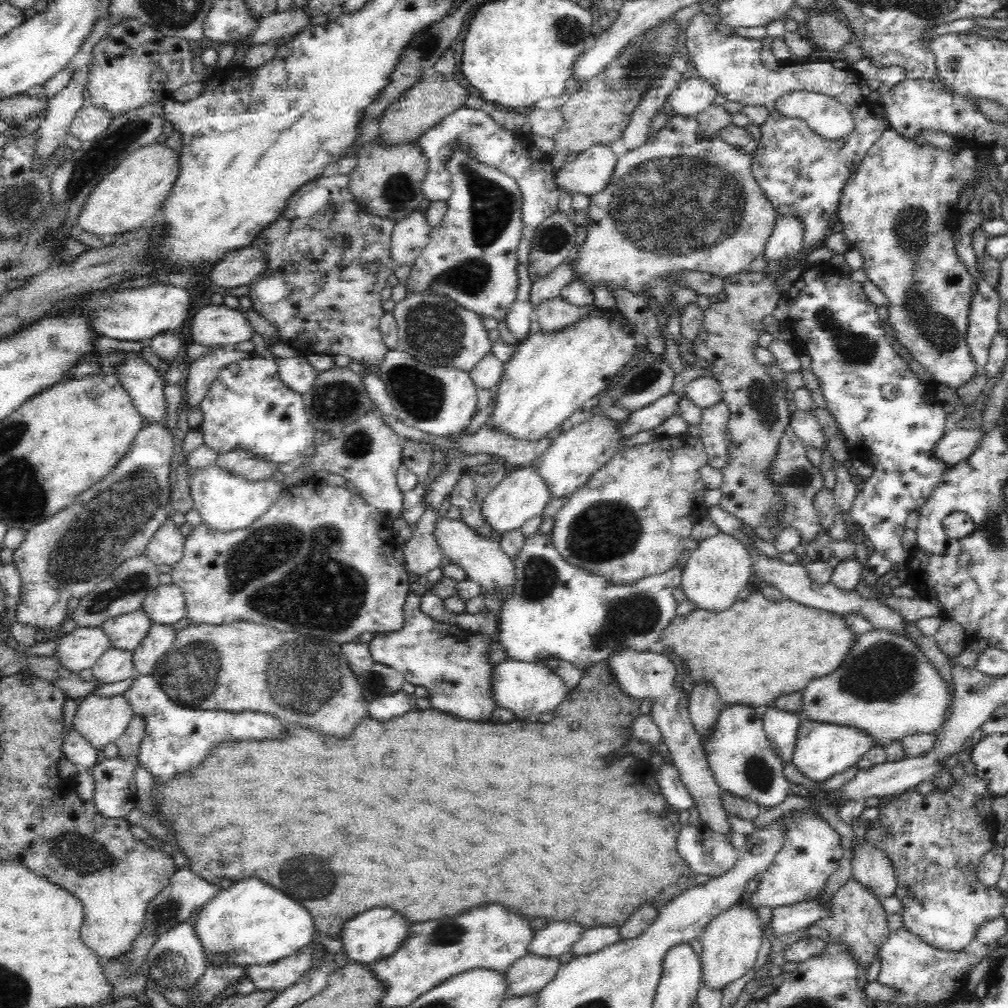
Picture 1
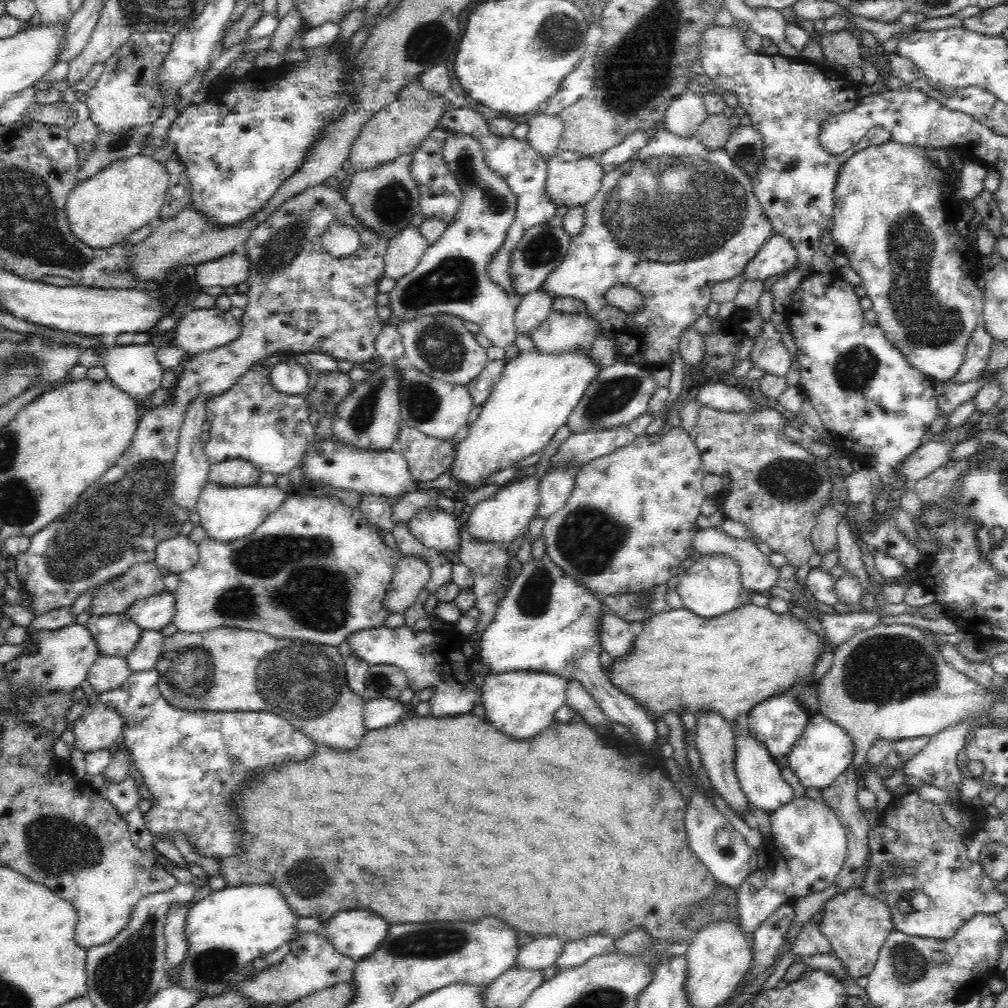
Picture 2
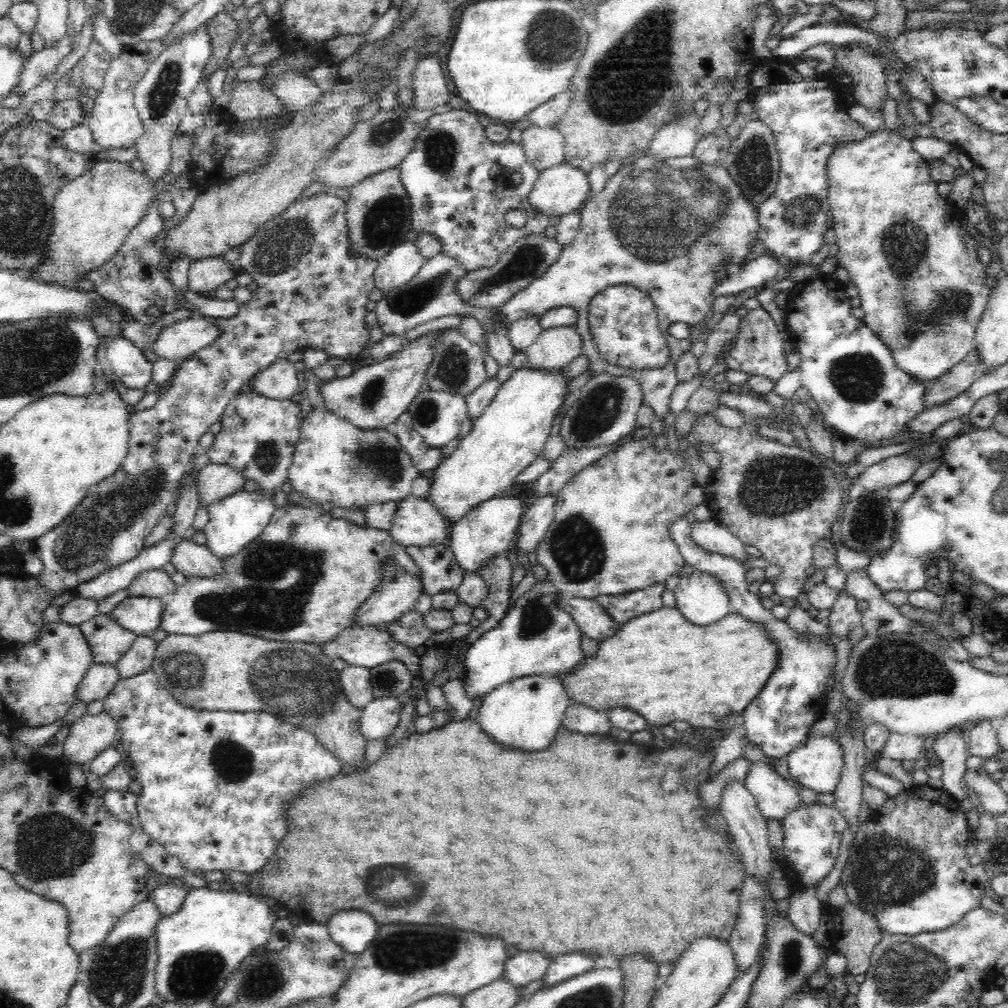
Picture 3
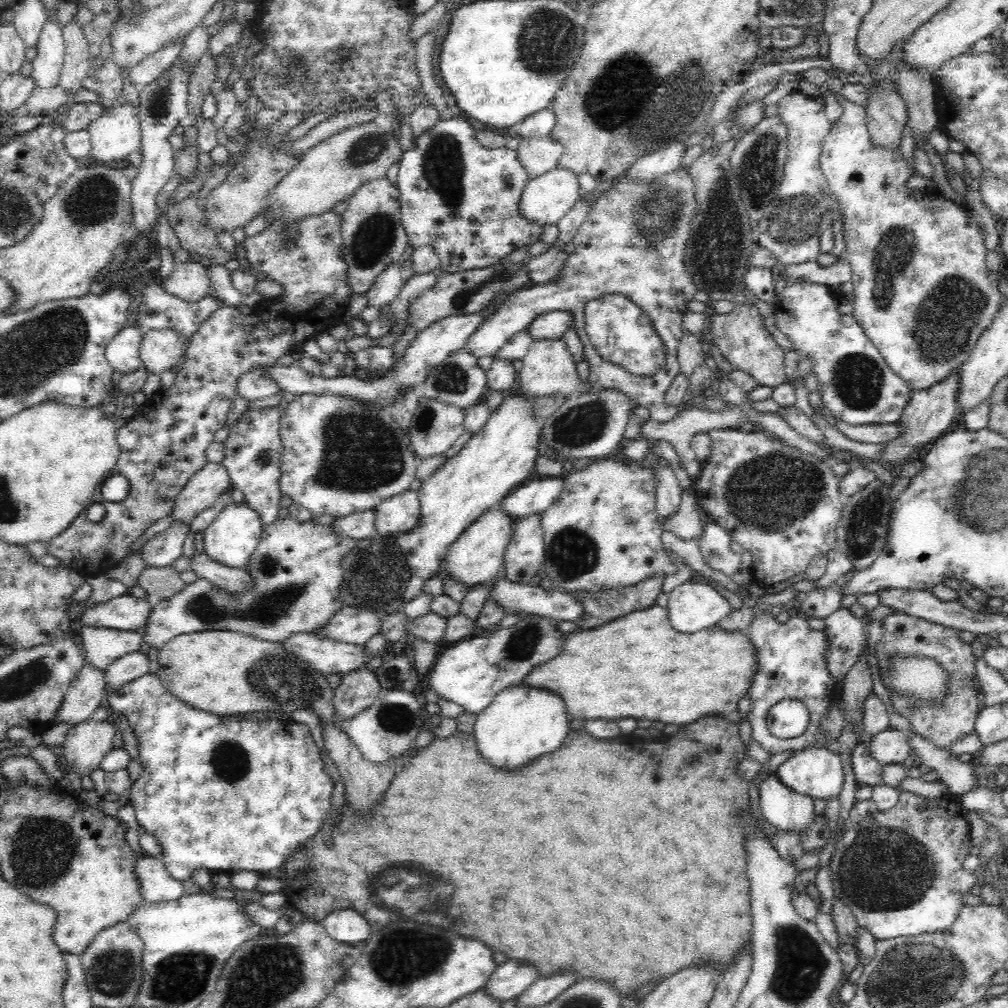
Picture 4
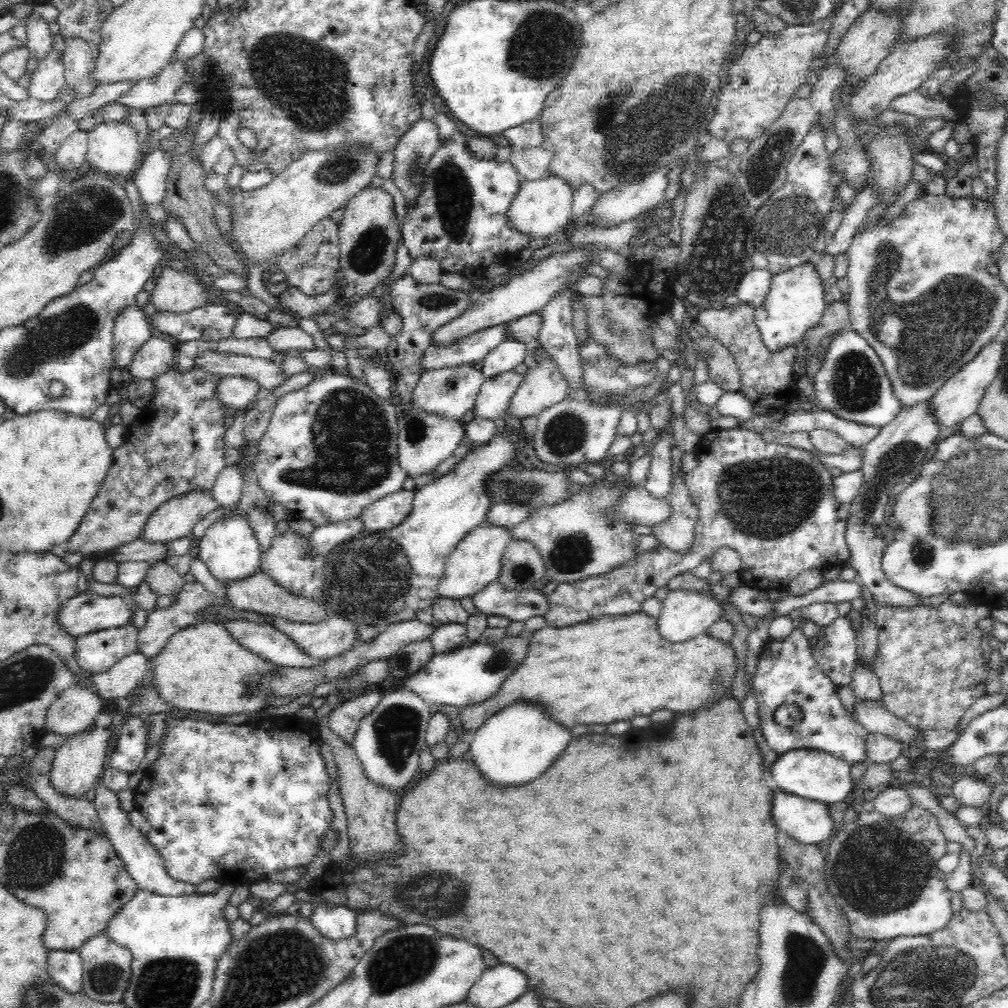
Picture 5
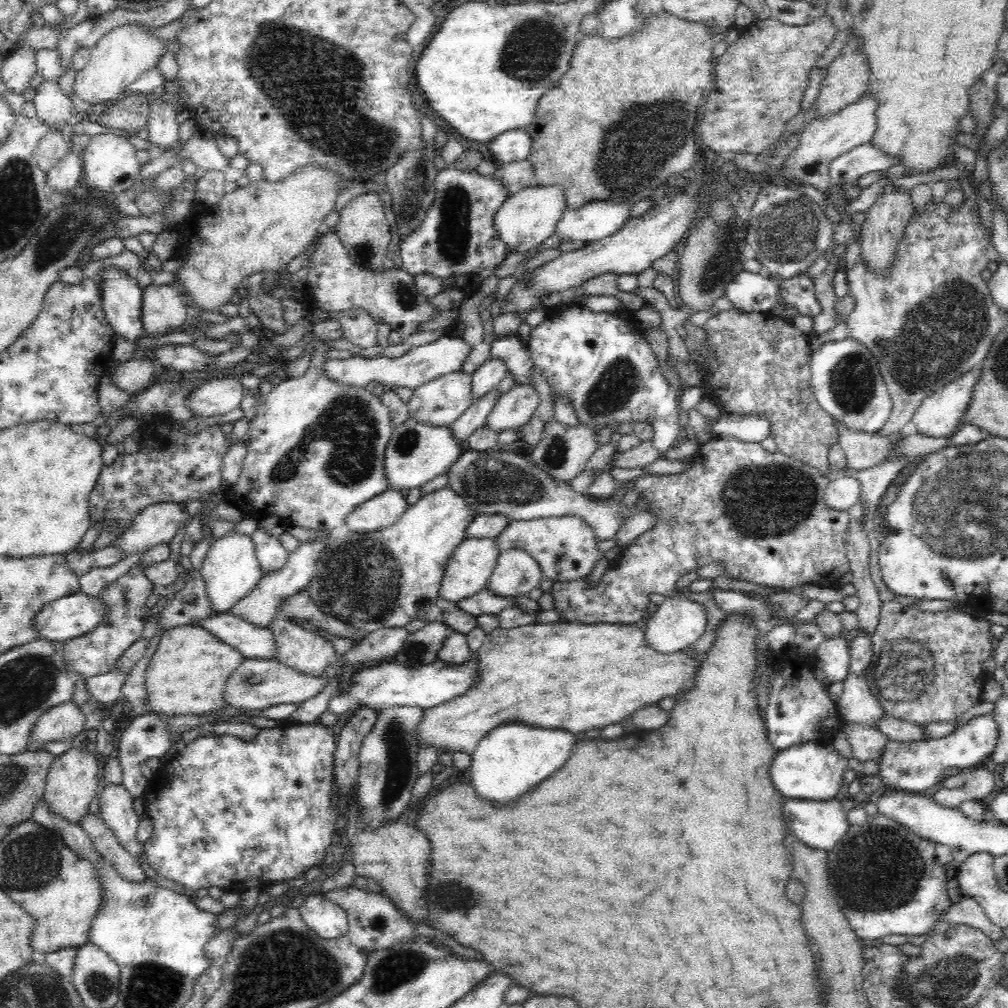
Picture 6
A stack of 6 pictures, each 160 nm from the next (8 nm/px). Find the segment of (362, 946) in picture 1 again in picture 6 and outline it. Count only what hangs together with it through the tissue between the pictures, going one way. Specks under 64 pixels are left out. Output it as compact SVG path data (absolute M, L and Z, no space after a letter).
M322 893L306 897L297 910L302 921L322 938L335 939L348 933L347 913Z

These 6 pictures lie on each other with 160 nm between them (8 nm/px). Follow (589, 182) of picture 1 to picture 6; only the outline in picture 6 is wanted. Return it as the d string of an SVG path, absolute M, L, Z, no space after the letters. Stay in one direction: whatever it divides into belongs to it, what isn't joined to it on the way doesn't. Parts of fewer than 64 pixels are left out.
M534 184L509 195L495 214L494 228L504 241L508 252L524 254L528 250L538 248L546 238L555 234L556 224L563 219L563 212L567 210L564 189L560 185Z

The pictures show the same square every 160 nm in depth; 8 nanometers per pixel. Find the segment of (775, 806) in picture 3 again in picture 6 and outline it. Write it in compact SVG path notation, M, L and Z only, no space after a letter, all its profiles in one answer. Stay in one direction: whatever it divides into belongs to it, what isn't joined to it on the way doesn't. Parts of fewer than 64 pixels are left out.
M788 798L785 800L781 810L783 811L783 819L785 820L788 831L791 831L802 843L816 850L828 851L830 848L833 849L851 827L842 802L835 798L825 801Z

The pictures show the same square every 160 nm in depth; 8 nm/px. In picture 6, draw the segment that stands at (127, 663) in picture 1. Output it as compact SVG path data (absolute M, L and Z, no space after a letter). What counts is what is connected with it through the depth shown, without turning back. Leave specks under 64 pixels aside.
M74 701L57 704L36 720L28 736L26 750L44 749L48 743L55 741L70 742L84 730L84 725L84 713Z

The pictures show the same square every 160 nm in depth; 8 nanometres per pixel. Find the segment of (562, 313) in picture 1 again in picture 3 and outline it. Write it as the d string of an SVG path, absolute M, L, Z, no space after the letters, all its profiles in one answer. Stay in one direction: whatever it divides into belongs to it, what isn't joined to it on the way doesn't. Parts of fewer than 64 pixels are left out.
M575 327L543 330L525 352L532 369L558 372L581 360L582 339Z

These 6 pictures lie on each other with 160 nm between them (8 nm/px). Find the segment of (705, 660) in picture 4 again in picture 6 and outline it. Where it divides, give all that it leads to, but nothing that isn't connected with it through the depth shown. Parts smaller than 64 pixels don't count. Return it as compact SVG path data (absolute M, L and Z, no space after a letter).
M555 621L546 624L536 622L518 628L509 628L508 630L505 628L496 629L494 632L485 635L485 641L477 650L475 658L479 661L478 678L476 678L475 684L468 691L438 706L422 709L420 722L416 726L416 741L418 741L416 754L422 747L434 747L436 754L449 752L453 755L455 752L464 752L464 754L471 756L478 743L487 735L487 732L496 728L498 724L504 724L504 722L524 722L524 724L532 724L532 728L564 729L579 737L580 734L583 735L585 731L592 730L592 728L604 728L611 724L618 724L626 716L632 716L638 708L642 708L646 704L654 704L664 696L676 696L678 690L680 690L680 684L682 684L682 690L684 688L687 690L692 686L695 668L698 667L700 660L700 658L694 656L694 653L690 652L690 648L680 649L675 653L659 653L647 644L644 632L640 628L636 628L636 626L624 626L622 623L582 624L566 621Z

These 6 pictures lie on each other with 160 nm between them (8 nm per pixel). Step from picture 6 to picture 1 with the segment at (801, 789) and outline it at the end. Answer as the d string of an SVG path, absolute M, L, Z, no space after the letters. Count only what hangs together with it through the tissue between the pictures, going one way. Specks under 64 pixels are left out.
M802 719L791 762L806 778L821 783L857 764L860 758L874 746L875 741L872 737L860 729Z

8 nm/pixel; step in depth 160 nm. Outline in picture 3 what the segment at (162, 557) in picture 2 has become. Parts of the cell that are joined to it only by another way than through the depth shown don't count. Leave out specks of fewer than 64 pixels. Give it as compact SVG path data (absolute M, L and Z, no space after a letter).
M182 541L173 550L172 564L186 577L215 577L220 575L223 562L205 546L193 541Z

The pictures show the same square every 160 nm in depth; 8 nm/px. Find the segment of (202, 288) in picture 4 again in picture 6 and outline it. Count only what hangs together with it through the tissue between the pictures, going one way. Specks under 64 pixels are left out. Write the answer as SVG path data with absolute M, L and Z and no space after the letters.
M157 280L143 288L140 320L144 334L161 336L175 328L187 326L187 312L178 291L164 280Z

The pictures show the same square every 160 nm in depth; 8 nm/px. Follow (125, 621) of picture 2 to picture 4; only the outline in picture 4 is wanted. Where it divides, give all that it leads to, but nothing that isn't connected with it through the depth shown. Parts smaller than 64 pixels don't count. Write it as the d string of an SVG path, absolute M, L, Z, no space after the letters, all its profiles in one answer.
M84 625L76 628L76 636L83 651L85 664L101 671L106 670L117 658L145 649L141 634L136 631Z

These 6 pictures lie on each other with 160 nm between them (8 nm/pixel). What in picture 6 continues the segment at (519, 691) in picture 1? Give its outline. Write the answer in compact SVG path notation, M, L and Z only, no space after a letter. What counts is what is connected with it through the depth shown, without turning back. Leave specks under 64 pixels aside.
M504 724L487 732L471 754L470 782L476 794L486 800L506 804L530 792L536 784L556 772L570 756L579 737L564 729L530 728L524 724Z

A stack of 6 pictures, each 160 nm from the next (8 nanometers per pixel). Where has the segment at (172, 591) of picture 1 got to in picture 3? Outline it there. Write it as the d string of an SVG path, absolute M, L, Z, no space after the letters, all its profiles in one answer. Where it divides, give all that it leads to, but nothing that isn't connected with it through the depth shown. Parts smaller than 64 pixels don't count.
M146 596L127 597L119 602L108 614L112 620L115 620L122 628L140 635L151 635L151 630L159 628L160 616L163 614L164 601L159 598Z

